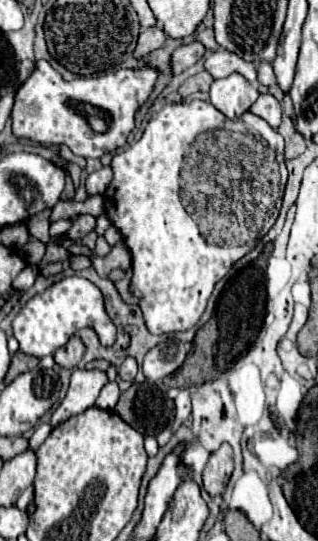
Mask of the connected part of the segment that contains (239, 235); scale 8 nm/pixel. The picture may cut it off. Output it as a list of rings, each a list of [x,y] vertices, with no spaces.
[[[193,99],[181,103],[165,103],[159,113],[151,117],[141,139],[125,151],[115,153],[111,161],[115,175],[103,195],[107,215],[123,233],[125,245],[133,255],[131,291],[141,299],[139,307],[143,311],[145,323],[155,335],[187,331],[197,325],[215,283],[235,265],[235,261],[247,255],[251,247],[255,247],[257,241],[267,235],[281,209],[285,191],[283,137],[275,129],[271,129],[267,121],[253,115],[251,111],[239,117],[239,121],[247,127],[247,133],[217,129],[225,127],[225,121],[227,117],[209,101]]]

